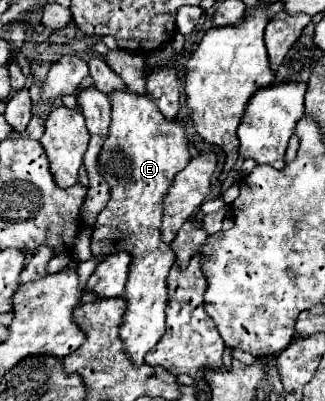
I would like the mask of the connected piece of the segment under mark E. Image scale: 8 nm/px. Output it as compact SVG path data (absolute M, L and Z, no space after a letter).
M128 90L110 94L112 124L110 136L100 152L100 172L112 188L108 206L98 214L92 232L92 254L108 256L116 252L130 254L128 282L124 290L126 312L120 324L120 338L124 352L134 366L144 364L144 354L164 334L166 322L166 276L174 266L174 252L168 244L160 242L162 200L174 176L190 162L188 138L178 122L168 122L150 96L136 96Z

